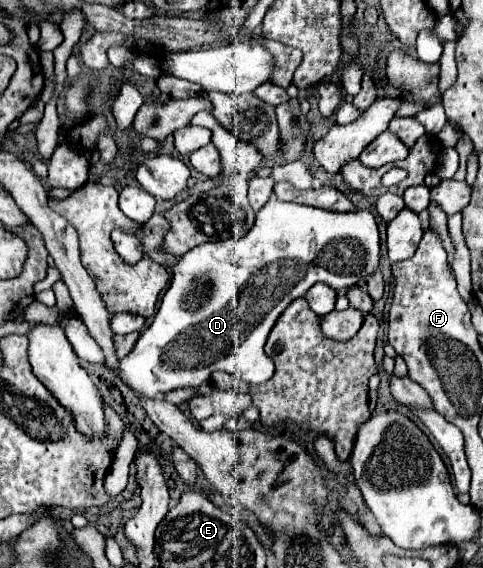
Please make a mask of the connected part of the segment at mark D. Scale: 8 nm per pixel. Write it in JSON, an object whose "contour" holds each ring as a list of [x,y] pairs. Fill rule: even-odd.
{"contour":[[[271,198],[257,212],[255,226],[243,238],[201,244],[179,258],[153,324],[141,334],[133,352],[121,360],[117,374],[129,388],[149,398],[163,396],[175,388],[197,388],[215,370],[235,374],[247,384],[263,384],[261,380],[267,382],[275,372],[273,360],[265,354],[263,346],[277,316],[315,282],[325,282],[335,290],[347,290],[359,278],[373,274],[377,266],[379,232],[371,212],[355,210],[337,214]]]}

